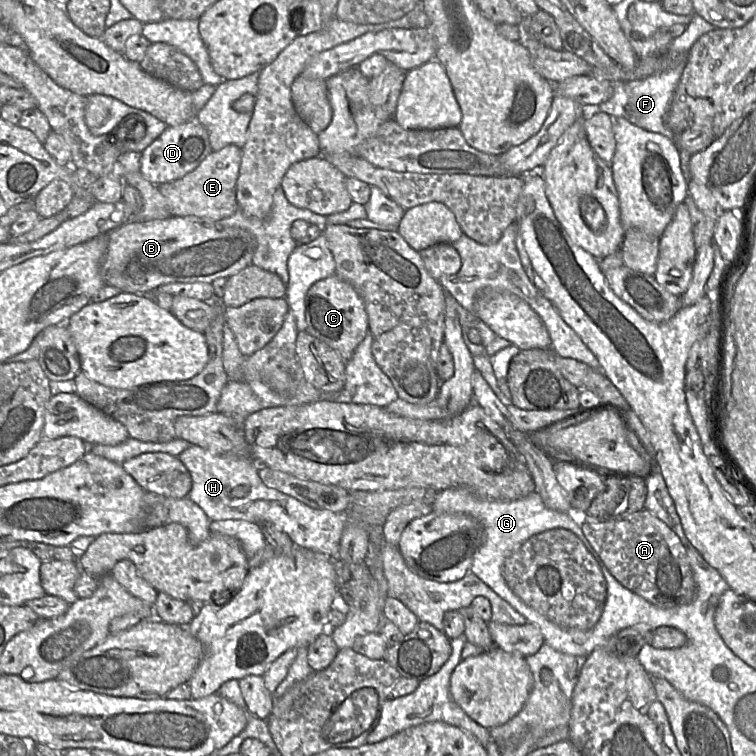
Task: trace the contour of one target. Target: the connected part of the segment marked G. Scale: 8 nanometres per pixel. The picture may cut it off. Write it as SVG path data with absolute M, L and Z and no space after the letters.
M463 487L449 488L439 491L431 503L433 512L443 514L462 513L475 518L484 528L484 541L474 554L470 572L490 587L497 595L508 602L517 612L527 619L527 623L539 626L538 619L545 616L526 605L517 597L506 584L502 575L504 561L511 556L531 536L556 528L563 528L573 532L583 542L587 550L602 562L599 555L585 538L580 518L574 512L558 512L548 509L539 493L530 493L524 498L513 501L487 500L475 495Z

